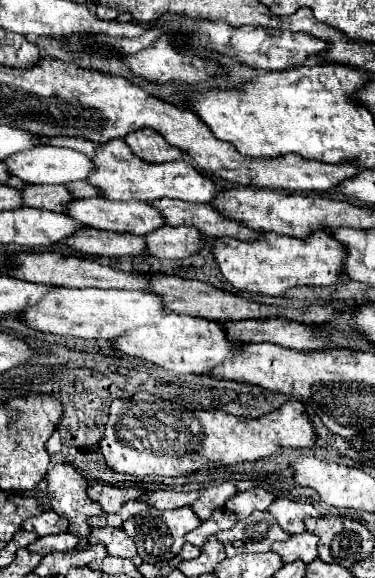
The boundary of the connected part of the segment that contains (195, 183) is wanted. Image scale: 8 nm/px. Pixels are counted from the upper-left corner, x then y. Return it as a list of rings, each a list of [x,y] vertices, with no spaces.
[[[122,138],[110,140],[108,144],[102,144],[96,150],[96,156],[92,158],[94,172],[88,176],[86,182],[90,182],[94,188],[98,188],[102,198],[108,200],[158,200],[158,198],[178,198],[186,202],[212,202],[212,198],[218,194],[218,186],[202,176],[192,164],[178,160],[178,162],[164,162],[164,164],[152,164],[144,162],[138,156],[132,154],[128,144]]]

